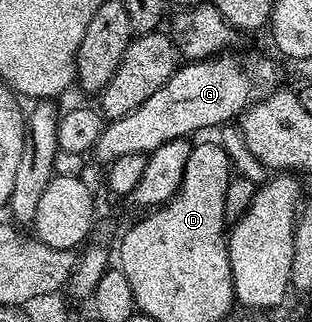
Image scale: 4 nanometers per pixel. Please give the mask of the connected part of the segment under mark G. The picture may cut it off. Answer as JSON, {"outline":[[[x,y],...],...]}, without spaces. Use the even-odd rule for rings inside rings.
{"outline":[[[222,52],[211,58],[198,58],[186,61],[178,65],[177,71],[143,104],[139,104],[132,112],[122,118],[112,119],[102,129],[99,140],[93,145],[92,157],[97,157],[102,164],[108,164],[119,156],[131,156],[132,154],[152,154],[155,148],[167,144],[176,138],[188,139],[189,134],[196,130],[209,130],[212,126],[224,127],[234,120],[240,119],[241,115],[255,102],[273,93],[278,89],[281,78],[281,70],[265,54],[233,54],[234,52]]]}

